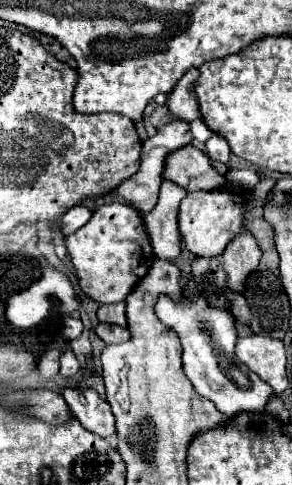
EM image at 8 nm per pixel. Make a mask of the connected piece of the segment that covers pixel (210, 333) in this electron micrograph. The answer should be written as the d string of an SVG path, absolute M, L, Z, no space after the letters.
M183 293L179 301L161 295L155 313L165 327L179 335L183 345L183 371L201 397L209 399L227 417L241 411L263 411L273 389L237 361L237 327L231 311L211 305L205 297L187 297Z

